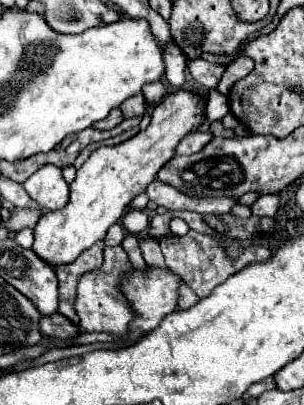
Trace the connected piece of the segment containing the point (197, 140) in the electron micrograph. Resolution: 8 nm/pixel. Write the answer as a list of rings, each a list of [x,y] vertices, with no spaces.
[[[196,131],[192,135],[186,135],[176,149],[176,155],[194,155],[196,151],[200,151],[202,147],[206,147],[212,141],[212,133],[210,131]]]

